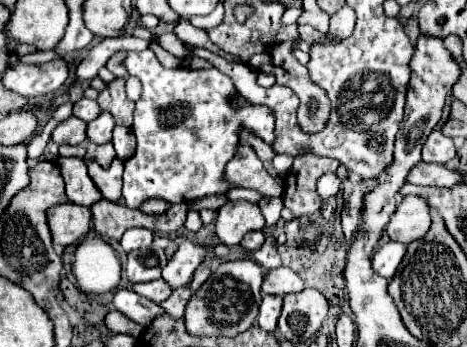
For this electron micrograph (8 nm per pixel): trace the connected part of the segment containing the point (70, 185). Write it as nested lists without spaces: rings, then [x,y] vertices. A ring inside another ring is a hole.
[[[60,157],[58,167],[60,167],[62,177],[66,181],[66,195],[72,203],[90,207],[90,205],[94,205],[96,201],[102,199],[102,193],[94,187],[94,183],[92,183],[92,179],[86,171],[86,163],[82,159]]]

